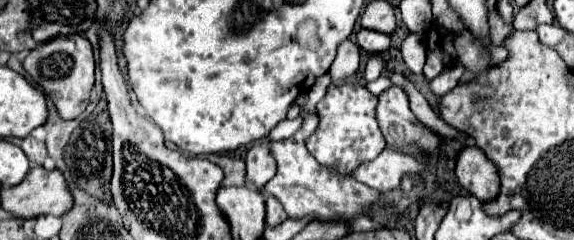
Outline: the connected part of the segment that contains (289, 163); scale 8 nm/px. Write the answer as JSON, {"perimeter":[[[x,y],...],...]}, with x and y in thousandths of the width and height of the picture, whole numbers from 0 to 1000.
{"perimeter":[[[535,471],[528,488],[528,529],[497,588],[472,588],[472,629],[483,671],[483,729],[462,763],[458,796],[483,821],[507,913],[528,913],[531,896],[545,896],[549,921],[611,921],[639,879],[660,829],[660,796],[646,788],[615,738],[594,738],[577,721],[570,696],[559,696],[549,654],[531,613],[531,579],[552,538],[556,488],[549,471]]]}

